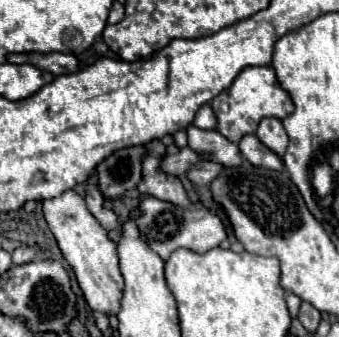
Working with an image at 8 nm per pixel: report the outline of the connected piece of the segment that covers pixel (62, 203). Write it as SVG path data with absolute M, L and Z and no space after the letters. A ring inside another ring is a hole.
M70 189L70 191L64 191L60 197L44 199L42 209L44 209L44 217L48 221L50 231L54 233L58 241L58 247L64 259L70 263L70 267L76 273L78 285L88 305L94 311L100 311L104 315L116 315L120 311L120 297L124 293L124 279L118 267L116 245L108 239L106 231L88 211L84 197Z

